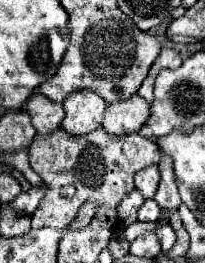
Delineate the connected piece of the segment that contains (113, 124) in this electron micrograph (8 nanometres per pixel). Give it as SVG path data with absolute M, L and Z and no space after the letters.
M132 96L128 102L114 102L106 108L104 130L112 136L124 136L138 132L150 116L150 104L142 96Z

